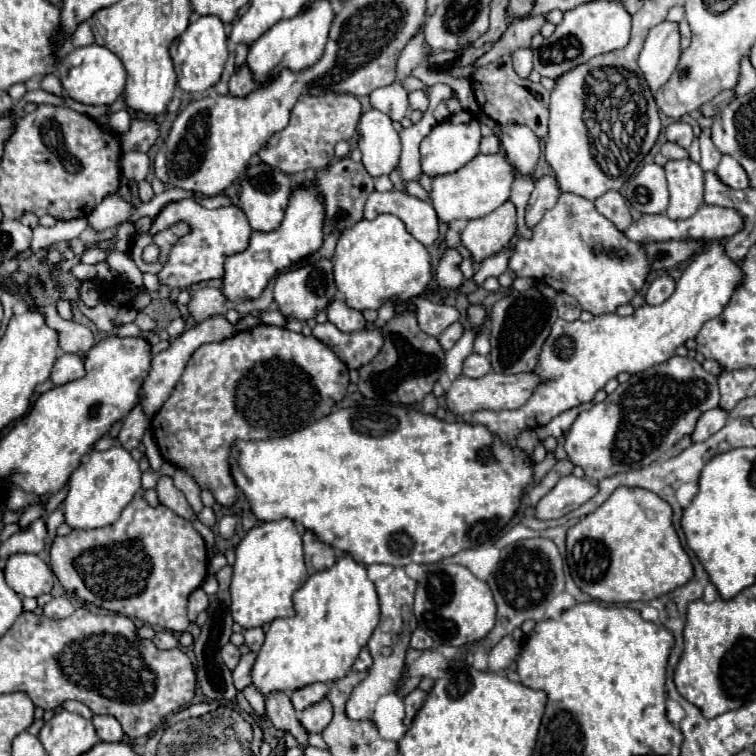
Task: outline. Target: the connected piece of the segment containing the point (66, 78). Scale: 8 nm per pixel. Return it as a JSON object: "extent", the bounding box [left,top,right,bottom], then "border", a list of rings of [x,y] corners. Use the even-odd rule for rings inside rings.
{"extent":[57,44,125,106],"border":[[[91,44],[85,48],[73,48],[71,52],[67,52],[65,56],[59,58],[57,70],[59,70],[61,84],[67,92],[67,96],[81,104],[109,106],[121,96],[121,92],[125,88],[125,72],[123,72],[121,60],[113,52],[109,52],[107,48],[101,48],[97,44]]]}

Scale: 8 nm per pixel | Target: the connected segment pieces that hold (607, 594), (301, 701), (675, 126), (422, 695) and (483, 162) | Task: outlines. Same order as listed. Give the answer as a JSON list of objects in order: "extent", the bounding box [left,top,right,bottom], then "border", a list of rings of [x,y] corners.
[{"extent":[567,488,693,604],"border":[[[617,488],[605,504],[571,526],[567,532],[567,564],[575,584],[585,594],[611,604],[635,600],[649,602],[687,584],[687,580],[693,576],[691,560],[681,546],[677,530],[673,528],[671,506],[663,498],[655,496],[655,492],[645,488]]]},{"extent":[291,682,329,712],"border":[[[319,682],[319,684],[311,684],[311,686],[305,686],[305,688],[299,688],[299,690],[291,692],[291,702],[293,702],[295,710],[301,712],[301,710],[305,710],[307,706],[317,704],[319,700],[323,700],[327,694],[329,694],[327,684],[321,684],[321,682]]]},{"extent":[665,122,693,148],"border":[[[673,122],[673,124],[669,124],[667,128],[665,128],[665,138],[669,140],[669,142],[675,142],[675,144],[679,144],[681,148],[689,148],[691,146],[691,142],[693,142],[693,130],[691,130],[691,126],[689,124],[685,124],[685,122]]]},{"extent":[405,690,427,724],"border":[[[413,690],[407,698],[405,698],[405,724],[411,724],[413,722],[413,718],[415,718],[415,714],[419,712],[419,708],[423,706],[423,702],[425,702],[425,698],[427,698],[427,692],[425,690]]]},{"extent":[429,154,519,224],"border":[[[477,154],[473,160],[469,160],[463,168],[455,170],[453,174],[433,176],[429,198],[437,212],[439,222],[449,224],[451,220],[457,220],[457,218],[475,220],[493,212],[497,206],[509,200],[511,184],[515,176],[519,176],[517,170],[501,154],[493,154],[493,156]]]}]

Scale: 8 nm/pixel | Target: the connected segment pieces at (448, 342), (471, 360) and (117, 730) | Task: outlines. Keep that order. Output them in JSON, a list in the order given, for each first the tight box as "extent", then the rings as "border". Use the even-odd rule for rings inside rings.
[{"extent":[439,322,463,350],"border":[[[453,322],[449,328],[445,328],[445,330],[441,332],[441,336],[439,336],[439,344],[441,344],[445,350],[449,350],[449,348],[461,338],[461,334],[463,334],[463,326],[461,326],[461,322]]]},{"extent":[463,354,491,378],"border":[[[471,354],[463,362],[463,376],[467,376],[467,378],[481,378],[481,376],[485,376],[489,372],[491,372],[491,364],[481,354]]]},{"extent":[93,716,123,742],"border":[[[93,716],[93,726],[101,742],[121,742],[123,728],[113,716]]]}]

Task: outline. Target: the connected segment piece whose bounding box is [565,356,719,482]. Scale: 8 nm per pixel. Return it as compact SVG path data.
M673 356L663 364L657 364L641 374L631 376L627 382L619 384L619 388L607 396L605 402L595 404L591 410L579 412L577 420L567 432L565 452L575 466L581 466L585 476L599 482L607 476L615 476L621 472L637 470L649 466L659 454L669 452L681 438L689 436L699 420L699 416L719 404L719 388L717 376L705 372L695 358Z

